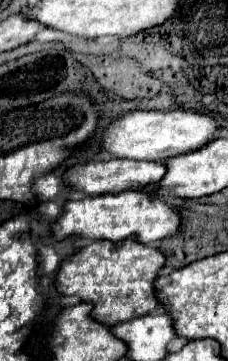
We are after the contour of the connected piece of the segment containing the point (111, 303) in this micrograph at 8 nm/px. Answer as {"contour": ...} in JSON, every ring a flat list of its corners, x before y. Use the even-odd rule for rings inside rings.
{"contour":[[126,238,116,244,100,240,80,248,74,256,62,262,58,272,58,290,66,296,76,294,86,302,92,302,92,318,112,328,120,322,128,322,162,308,162,302,154,298,154,282,164,264,166,256,162,250,140,244,136,238]]}

